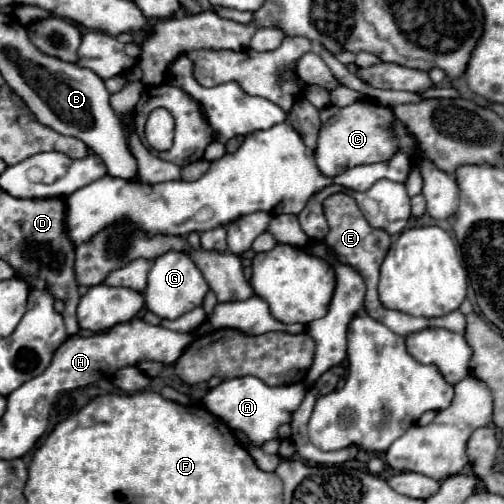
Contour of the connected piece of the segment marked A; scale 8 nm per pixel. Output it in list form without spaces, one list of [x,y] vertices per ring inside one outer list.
[[[243,376],[233,380],[223,380],[219,386],[211,388],[205,398],[203,406],[221,418],[229,428],[241,430],[253,444],[265,444],[277,438],[277,428],[291,420],[291,414],[301,404],[307,388],[303,384],[291,386],[267,386],[263,380],[255,376]]]

